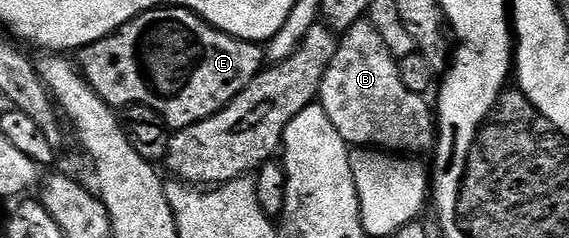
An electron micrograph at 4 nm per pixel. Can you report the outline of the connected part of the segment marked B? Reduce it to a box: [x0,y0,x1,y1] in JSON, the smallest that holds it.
[318,21,436,157]

